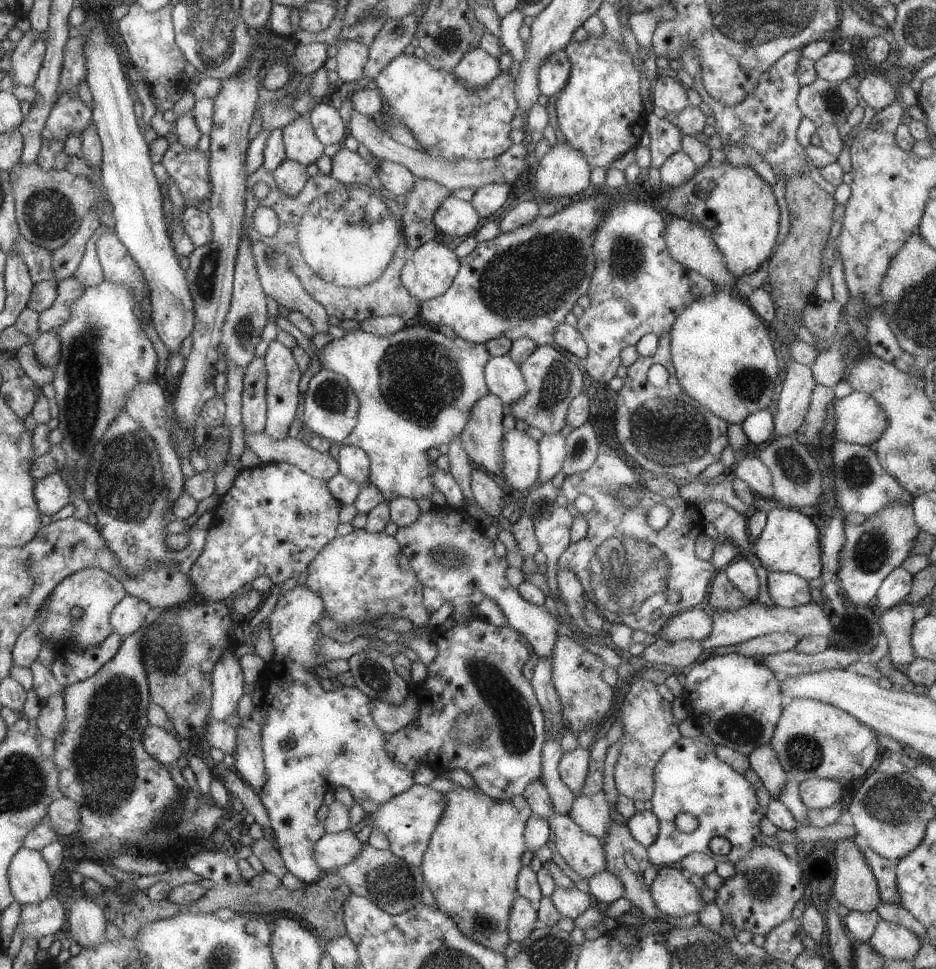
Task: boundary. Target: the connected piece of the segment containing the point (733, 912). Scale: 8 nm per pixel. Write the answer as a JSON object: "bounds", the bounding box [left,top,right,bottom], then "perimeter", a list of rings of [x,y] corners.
{"bounds":[714,845,804,936],"perimeter":[[[758,845],[733,864],[734,875],[725,878],[717,888],[714,904],[724,917],[730,918],[734,930],[747,930],[750,934],[766,936],[773,928],[791,918],[794,906],[804,896],[802,864],[800,858],[791,859],[783,851]]]}

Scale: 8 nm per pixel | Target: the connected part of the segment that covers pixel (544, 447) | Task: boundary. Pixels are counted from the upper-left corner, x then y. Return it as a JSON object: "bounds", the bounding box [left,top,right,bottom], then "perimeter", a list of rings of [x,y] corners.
{"bounds":[537,433,566,484],"perimeter":[[[560,433],[543,435],[539,440],[541,465],[537,478],[538,484],[552,480],[560,470],[566,456],[565,437]]]}

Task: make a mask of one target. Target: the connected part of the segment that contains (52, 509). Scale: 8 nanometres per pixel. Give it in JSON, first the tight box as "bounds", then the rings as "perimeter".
{"bounds":[34,473,71,516],"perimeter":[[[58,473],[38,479],[34,487],[36,504],[42,514],[54,516],[71,502],[71,489]]]}

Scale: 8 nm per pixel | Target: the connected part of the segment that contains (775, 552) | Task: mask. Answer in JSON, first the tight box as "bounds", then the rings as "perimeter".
{"bounds":[753,506,823,581],"perimeter":[[[784,506],[773,508],[767,512],[767,523],[762,534],[753,541],[753,553],[765,569],[797,574],[807,581],[820,578],[823,564],[819,530],[812,518],[800,510]]]}

